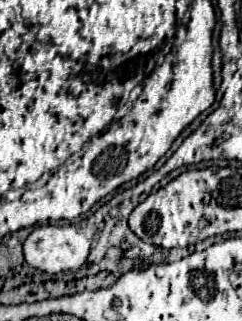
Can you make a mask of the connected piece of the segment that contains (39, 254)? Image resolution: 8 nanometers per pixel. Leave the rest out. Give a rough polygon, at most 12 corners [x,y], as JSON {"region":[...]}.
{"region":[[98,215],[72,225],[36,227],[24,259],[56,275],[90,253]]}

